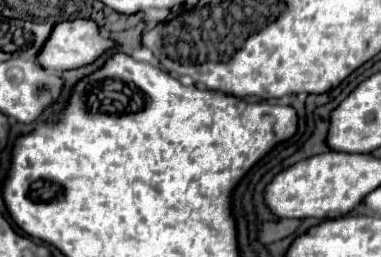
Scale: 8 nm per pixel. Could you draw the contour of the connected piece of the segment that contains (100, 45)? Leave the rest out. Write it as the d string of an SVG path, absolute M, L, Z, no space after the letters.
M76 18L70 22L60 22L54 26L52 34L50 34L50 42L46 42L46 46L42 48L42 54L38 54L38 62L42 64L42 68L46 70L54 70L54 72L66 72L66 70L74 70L74 68L82 68L86 64L96 62L104 52L116 48L118 44L112 38L104 38L100 34L100 28L94 20L86 20L86 18Z

